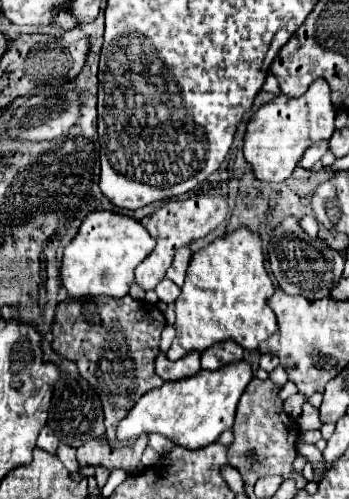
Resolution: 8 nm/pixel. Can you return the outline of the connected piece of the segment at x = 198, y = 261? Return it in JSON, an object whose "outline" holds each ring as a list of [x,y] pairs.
{"outline":[[[238,228],[236,232],[214,240],[190,260],[186,282],[174,302],[176,340],[166,356],[174,362],[190,350],[204,352],[224,340],[234,340],[246,350],[256,350],[262,340],[278,330],[274,310],[268,306],[272,292],[274,284],[264,268],[262,240],[256,234],[248,228]]]}

